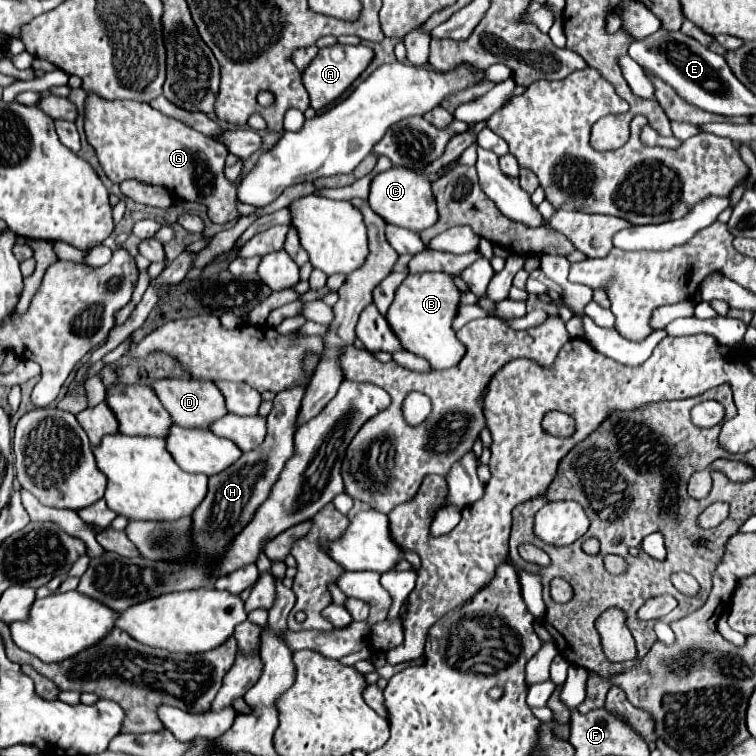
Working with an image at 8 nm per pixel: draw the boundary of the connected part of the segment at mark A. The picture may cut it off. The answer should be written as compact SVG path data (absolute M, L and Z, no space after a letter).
M335 44L335 46L319 50L319 54L313 58L307 70L303 70L303 84L309 92L311 108L321 110L323 106L337 100L361 76L361 72L373 62L373 58L375 58L375 52L365 44L357 44L357 46Z

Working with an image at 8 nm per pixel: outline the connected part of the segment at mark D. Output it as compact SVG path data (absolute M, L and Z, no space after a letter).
M157 380L153 382L153 390L159 396L161 404L173 418L173 424L183 428L209 428L215 420L227 414L225 398L213 382L199 382L199 380Z

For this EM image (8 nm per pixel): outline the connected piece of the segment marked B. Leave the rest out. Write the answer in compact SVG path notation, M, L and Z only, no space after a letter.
M443 272L409 274L395 292L395 300L391 304L391 310L387 312L387 320L405 350L427 358L433 368L443 370L453 366L453 356L465 354L465 346L459 342L453 330L453 320L457 318L459 304L461 290L455 284L455 276Z

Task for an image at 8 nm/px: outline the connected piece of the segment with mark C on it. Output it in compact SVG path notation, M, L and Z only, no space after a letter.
M389 168L389 170L381 172L379 176L375 176L375 180L371 182L369 206L385 222L413 230L413 232L427 230L431 226L435 226L435 222L439 220L437 204L435 204L433 192L431 192L431 182L425 176L421 176L419 172L409 170L409 168Z

